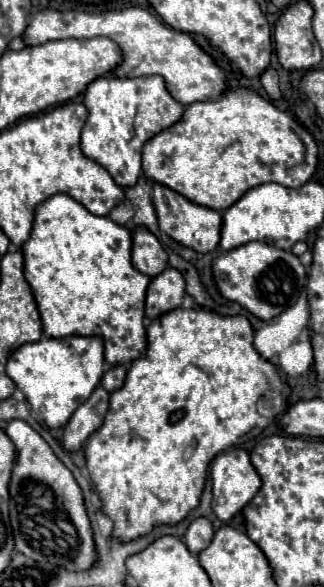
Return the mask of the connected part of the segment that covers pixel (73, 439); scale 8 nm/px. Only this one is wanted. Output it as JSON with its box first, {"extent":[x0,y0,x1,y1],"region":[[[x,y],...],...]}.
{"extent":[62,387,110,451],"region":[[[96,387],[90,399],[76,409],[68,425],[64,427],[64,435],[62,435],[62,445],[66,451],[78,451],[86,443],[86,439],[102,425],[108,413],[108,399],[110,395],[102,387]]]}

